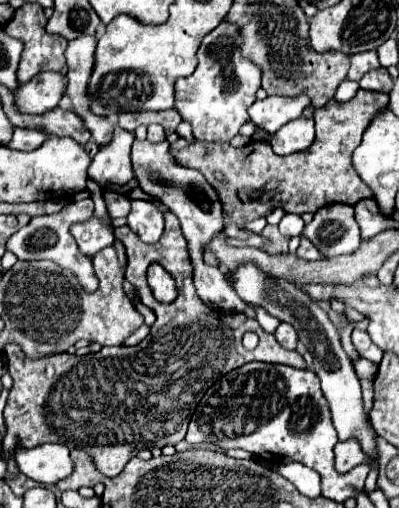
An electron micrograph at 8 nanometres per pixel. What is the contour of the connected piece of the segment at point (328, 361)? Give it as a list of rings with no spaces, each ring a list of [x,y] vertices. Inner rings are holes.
[[[243,263],[235,273],[235,291],[239,293],[239,297],[245,303],[255,303],[265,307],[271,315],[275,315],[279,321],[287,321],[297,329],[299,339],[305,343],[305,347],[309,347],[309,353],[313,355],[313,369],[317,371],[319,379],[321,379],[321,389],[323,395],[329,403],[331,415],[333,415],[333,425],[339,433],[339,439],[345,441],[349,437],[357,437],[361,441],[361,447],[367,455],[371,455],[373,459],[377,459],[375,455],[375,441],[373,441],[373,431],[369,429],[369,423],[365,419],[365,411],[363,411],[363,401],[361,401],[361,383],[355,375],[355,369],[349,361],[349,357],[345,355],[341,341],[339,341],[339,333],[335,329],[335,325],[329,321],[327,313],[323,309],[319,309],[305,291],[293,287],[291,283],[283,281],[283,279],[273,279],[263,275],[255,265],[251,263]]]

